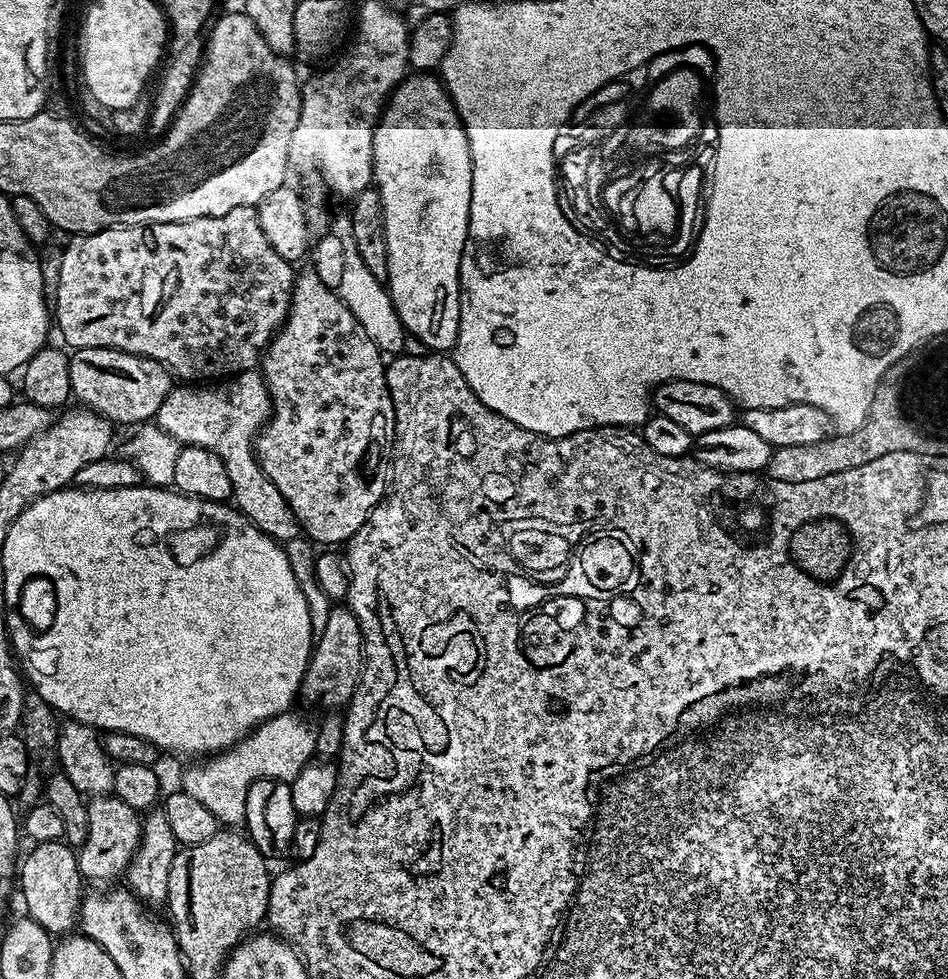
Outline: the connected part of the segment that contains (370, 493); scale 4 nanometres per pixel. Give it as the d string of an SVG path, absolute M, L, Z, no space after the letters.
M304 270L301 276L299 273L292 281L292 301L288 307L288 317L284 319L284 325L281 326L280 331L268 343L262 357L262 373L272 403L272 411L267 423L256 433L256 461L260 464L264 476L278 488L290 510L296 515L296 520L306 536L308 532L310 539L324 544L320 546L340 546L347 542L368 521L368 516L372 513L373 508L379 505L386 492L385 481L383 484L380 480L367 480L360 473L360 463L363 462L368 447L372 444L374 451L382 451L384 436L391 437L396 431L396 415L384 373L386 360L378 346L370 340L370 331L364 326L366 326L365 321L354 318L352 311L344 305L344 300L340 297L337 289L327 288L322 282L322 278L318 278L318 274Z

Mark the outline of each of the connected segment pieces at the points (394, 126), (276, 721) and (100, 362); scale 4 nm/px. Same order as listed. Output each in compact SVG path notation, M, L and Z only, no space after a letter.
M412 74L400 81L388 97L384 105L384 112L380 115L380 123L374 130L374 150L372 151L372 178L376 193L382 202L382 218L384 219L384 233L386 234L386 250L388 251L388 278L386 287L392 295L392 308L401 320L403 331L409 337L420 340L431 351L448 352L455 345L460 325L460 263L464 253L464 243L468 237L468 219L470 218L470 190L472 189L472 155L466 138L464 124L452 104L447 88L435 75Z
M289 710L281 712L279 716L270 718L264 724L252 729L243 740L238 741L233 747L219 753L212 754L203 762L192 762L184 772L184 784L182 791L190 794L190 798L202 802L210 814L216 816L217 821L224 826L240 826L244 824L246 814L246 794L248 787L255 780L283 780L290 782L302 774L302 770L307 766L309 760L317 755L316 753L316 733L313 725L308 725L300 716L295 716L295 711Z
M78 348L69 355L72 396L80 399L85 409L111 421L113 425L139 426L151 421L169 391L174 377L157 360L117 348Z

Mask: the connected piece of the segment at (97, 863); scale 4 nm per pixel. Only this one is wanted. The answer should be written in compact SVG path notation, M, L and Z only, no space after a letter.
M105 794L103 796L93 796L91 799L87 801L88 806L88 837L86 838L86 842L81 846L78 850L78 863L80 865L80 875L83 877L85 881L88 880L112 880L108 882L116 882L116 880L125 875L128 871L128 864L132 861L132 856L135 855L137 848L140 845L140 833L141 833L141 823L142 823L142 816L141 813L135 812L130 806L126 804L122 800L122 798L116 796L115 794Z

